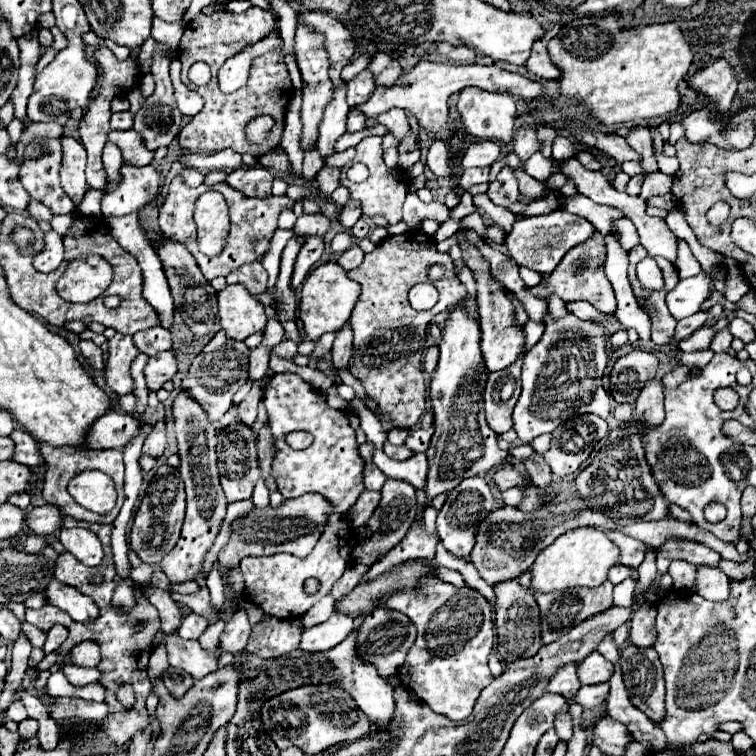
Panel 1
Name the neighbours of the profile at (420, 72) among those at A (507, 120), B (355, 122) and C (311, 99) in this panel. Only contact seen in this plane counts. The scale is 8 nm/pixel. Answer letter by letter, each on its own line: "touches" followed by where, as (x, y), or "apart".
A: touches (489, 91)
B: touches (361, 113)
C: apart

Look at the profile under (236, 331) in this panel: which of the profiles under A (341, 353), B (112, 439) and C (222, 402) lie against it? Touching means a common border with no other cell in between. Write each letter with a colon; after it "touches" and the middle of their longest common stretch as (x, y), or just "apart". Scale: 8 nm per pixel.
A: apart
B: apart
C: touches (228, 337)

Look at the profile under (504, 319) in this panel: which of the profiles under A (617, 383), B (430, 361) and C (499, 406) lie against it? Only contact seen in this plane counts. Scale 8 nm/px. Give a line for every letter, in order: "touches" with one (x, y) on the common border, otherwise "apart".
A: apart
B: apart
C: touches (508, 365)

